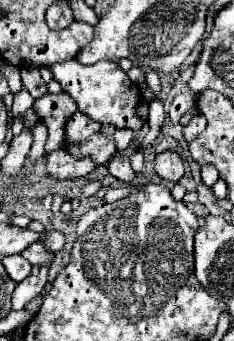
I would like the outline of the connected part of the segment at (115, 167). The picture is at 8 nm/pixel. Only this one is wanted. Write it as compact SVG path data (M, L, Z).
M114 155L114 157L110 159L110 163L108 163L108 173L114 175L116 179L120 179L120 181L126 181L126 183L132 183L134 177L136 177L136 173L134 173L132 167L130 167L130 159L118 157L118 155Z

